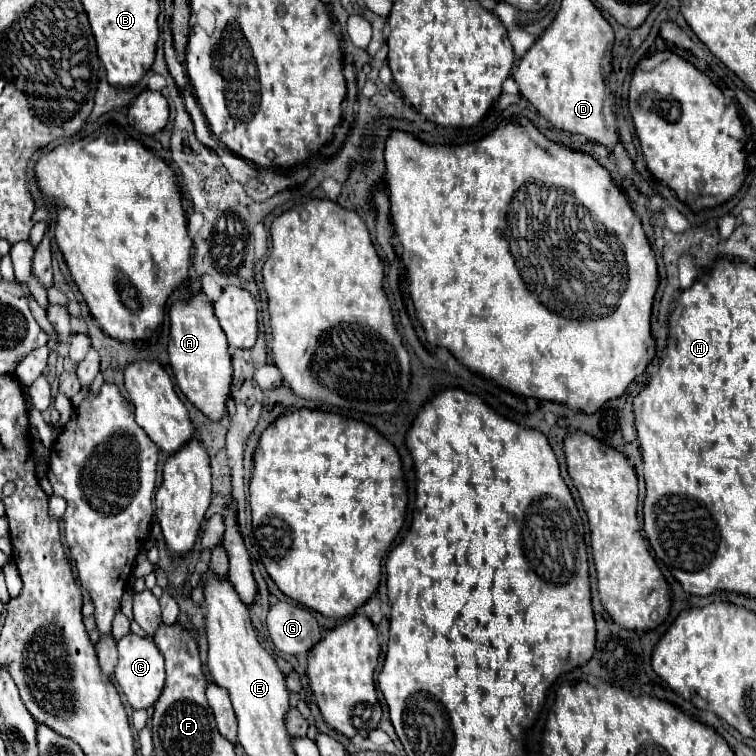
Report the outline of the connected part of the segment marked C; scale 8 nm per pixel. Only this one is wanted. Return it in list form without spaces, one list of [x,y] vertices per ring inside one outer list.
[[[127,633],[123,639],[117,641],[119,663],[115,667],[115,681],[121,693],[127,697],[133,709],[147,709],[153,707],[159,699],[165,683],[165,659],[163,653],[157,649],[151,637],[139,637],[135,633]]]

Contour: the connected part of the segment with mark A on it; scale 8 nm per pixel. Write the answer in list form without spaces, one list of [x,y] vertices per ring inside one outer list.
[[[195,293],[189,299],[179,299],[169,309],[169,361],[177,385],[187,399],[201,409],[209,419],[219,421],[225,413],[225,401],[231,385],[231,357],[227,339],[213,313],[213,303],[205,293]]]

